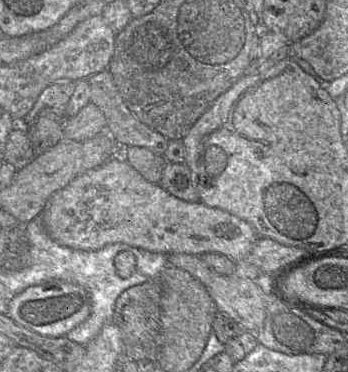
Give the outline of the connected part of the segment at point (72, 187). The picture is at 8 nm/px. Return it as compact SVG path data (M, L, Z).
M123 153L101 166L83 172L64 188L56 191L40 214L49 236L62 246L82 251L96 251L109 244L125 243L154 253L203 255L220 253L234 261L245 258L258 240L254 228L231 213L201 202L188 202L175 197L160 184L147 181L124 158Z

